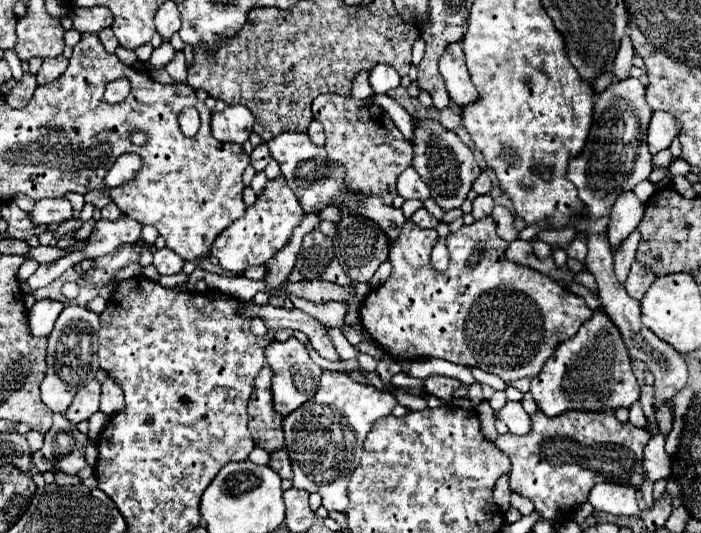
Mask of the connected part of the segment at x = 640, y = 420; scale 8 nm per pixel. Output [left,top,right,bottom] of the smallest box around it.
[629,401,647,427]

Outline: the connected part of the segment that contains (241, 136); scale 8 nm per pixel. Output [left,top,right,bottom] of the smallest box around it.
[211,105,255,143]

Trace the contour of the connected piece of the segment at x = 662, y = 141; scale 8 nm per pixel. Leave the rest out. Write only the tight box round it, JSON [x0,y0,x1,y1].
[647,111,681,155]

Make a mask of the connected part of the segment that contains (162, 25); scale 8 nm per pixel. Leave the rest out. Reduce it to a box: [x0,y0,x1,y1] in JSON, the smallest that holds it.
[155,1,181,43]

